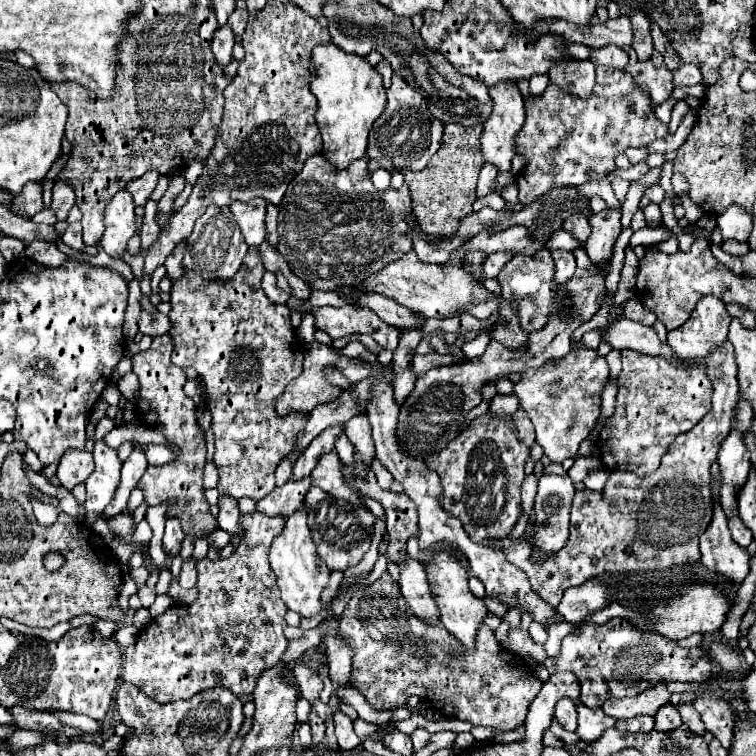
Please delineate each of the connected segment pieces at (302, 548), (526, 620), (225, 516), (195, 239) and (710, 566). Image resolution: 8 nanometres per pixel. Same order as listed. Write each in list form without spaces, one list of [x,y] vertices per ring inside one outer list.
[[[306,508],[296,510],[286,520],[282,534],[274,538],[272,548],[270,548],[270,566],[276,574],[276,582],[278,582],[278,588],[282,592],[282,600],[288,606],[288,610],[294,610],[304,618],[314,616],[324,610],[322,592],[328,586],[330,570],[328,570],[328,566],[322,566],[318,562],[316,546],[310,538],[310,528],[306,524]]]
[[[522,614],[522,622],[520,622],[520,628],[510,628],[506,640],[502,642],[502,646],[514,654],[520,654],[520,656],[532,656],[536,658],[540,664],[546,660],[546,652],[540,644],[536,644],[530,634],[528,634],[528,624],[532,622],[530,614]]]
[[[220,494],[218,498],[218,508],[220,508],[220,514],[218,514],[218,526],[226,532],[232,532],[232,534],[240,534],[242,528],[240,528],[240,510],[238,510],[238,502],[234,502],[234,498],[226,498],[226,494]]]
[[[208,206],[208,210],[196,220],[194,230],[188,238],[188,248],[184,254],[184,268],[186,270],[194,270],[196,274],[208,278],[208,280],[216,280],[216,278],[232,278],[246,252],[248,252],[248,244],[242,238],[242,232],[230,212],[228,206]]]
[[[718,502],[714,504],[714,518],[700,538],[700,552],[704,568],[722,574],[734,586],[742,584],[742,580],[746,578],[750,554],[746,548],[740,548],[732,540],[726,524],[726,514],[722,512]]]

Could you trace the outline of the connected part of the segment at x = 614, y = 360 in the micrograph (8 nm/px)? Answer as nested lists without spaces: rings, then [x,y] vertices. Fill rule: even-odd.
[[[612,350],[608,356],[606,356],[606,362],[610,366],[610,380],[616,382],[618,376],[620,376],[620,350]]]

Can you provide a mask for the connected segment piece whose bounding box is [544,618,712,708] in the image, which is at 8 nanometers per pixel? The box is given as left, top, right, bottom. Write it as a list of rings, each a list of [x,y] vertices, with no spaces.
[[[612,618],[606,624],[580,624],[578,632],[566,636],[566,664],[544,664],[550,674],[570,670],[582,686],[582,704],[600,708],[610,696],[636,696],[662,680],[704,682],[712,674],[712,662],[704,648],[682,648],[676,642],[640,630],[624,618]]]

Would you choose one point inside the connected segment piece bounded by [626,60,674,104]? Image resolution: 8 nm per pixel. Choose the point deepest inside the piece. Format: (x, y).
(656, 80)

